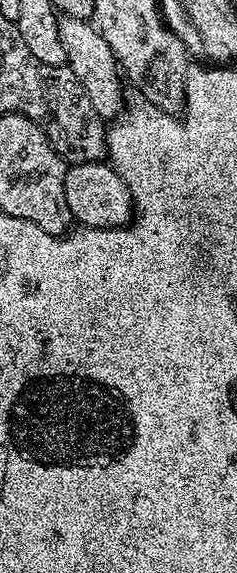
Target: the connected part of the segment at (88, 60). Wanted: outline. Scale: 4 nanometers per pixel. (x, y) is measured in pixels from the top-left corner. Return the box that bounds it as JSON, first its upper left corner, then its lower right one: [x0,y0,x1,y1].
[58,16,124,121]

